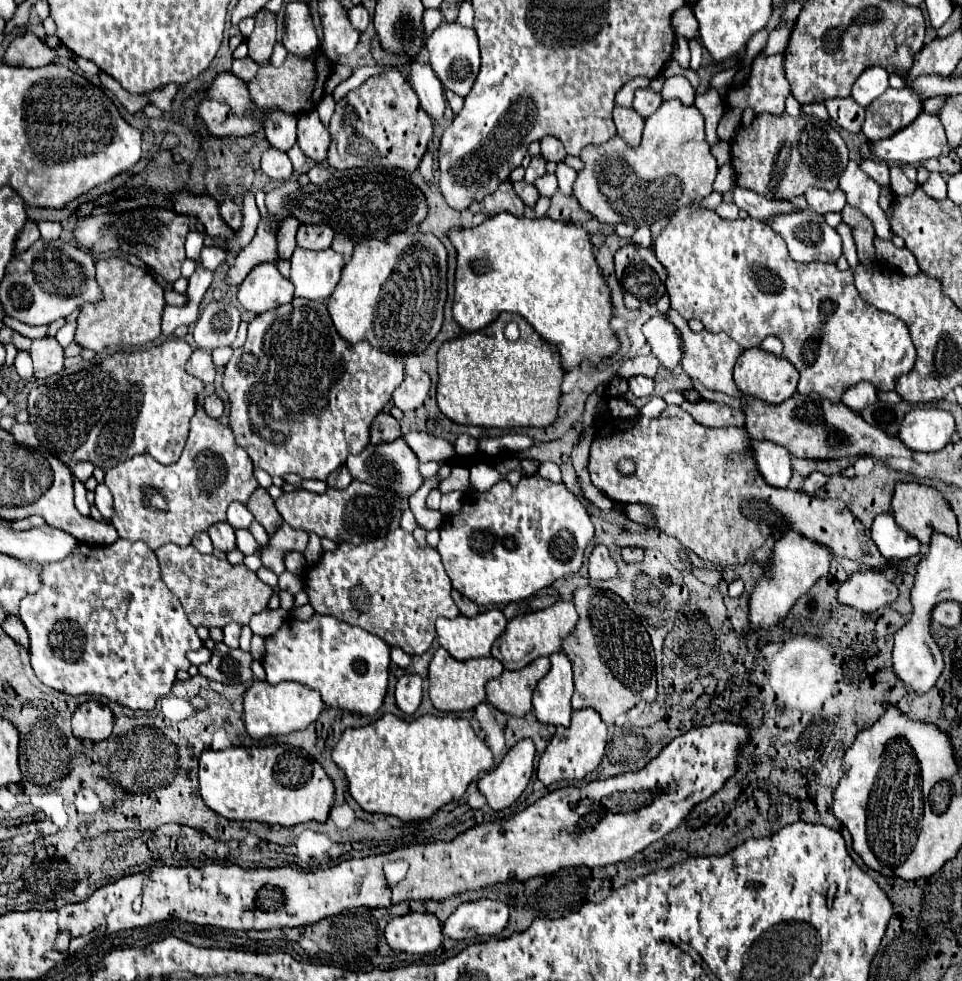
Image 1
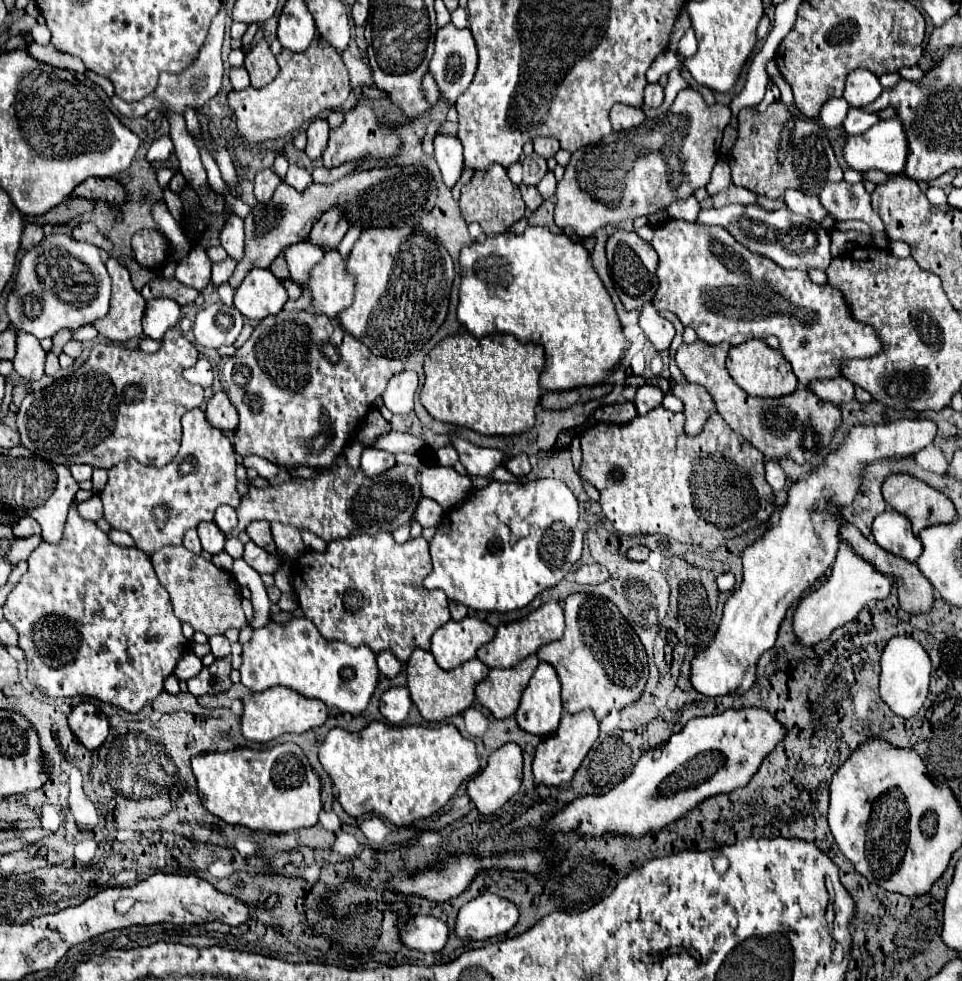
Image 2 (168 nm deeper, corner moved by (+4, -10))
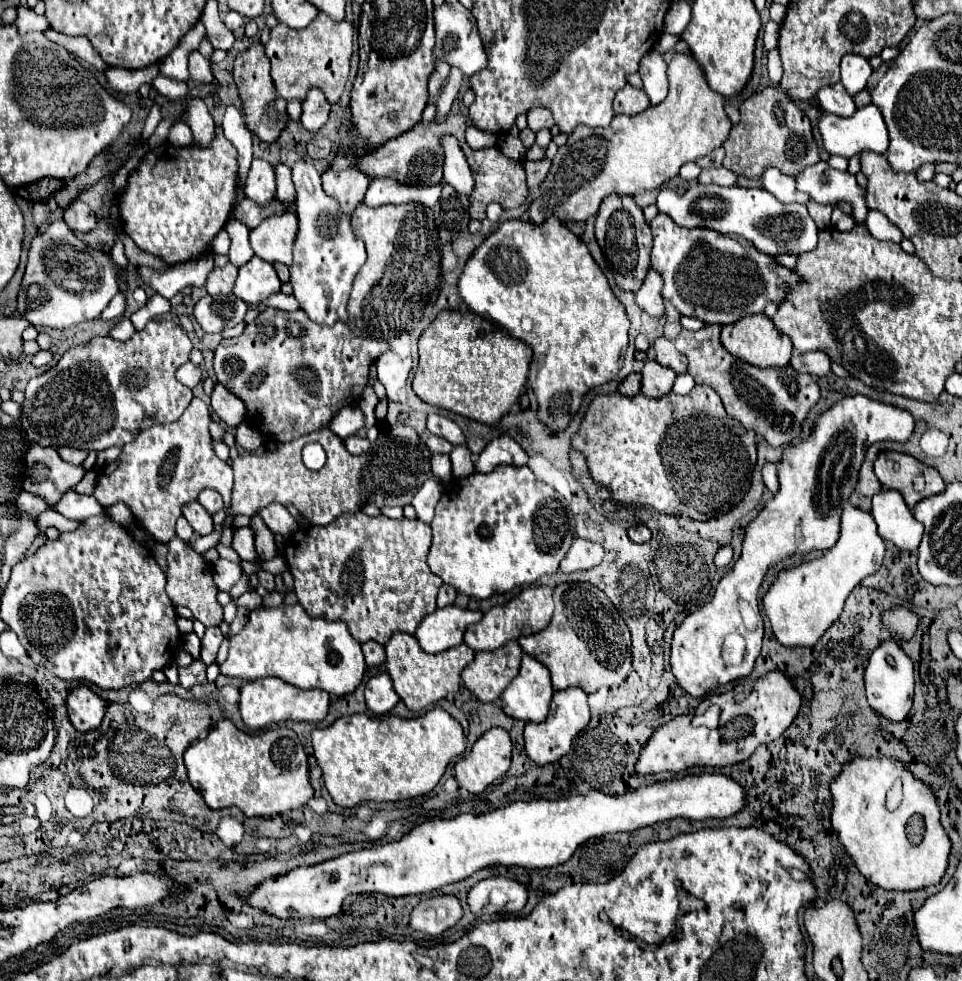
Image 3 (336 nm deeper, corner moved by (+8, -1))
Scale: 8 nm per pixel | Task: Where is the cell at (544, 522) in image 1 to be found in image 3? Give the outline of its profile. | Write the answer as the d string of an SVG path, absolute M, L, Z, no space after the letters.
M501 464L489 474L473 472L471 476L449 482L435 508L431 528L433 544L427 556L429 568L457 592L483 600L511 588L533 584L537 578L557 572L573 540L573 514L565 498L557 496L551 486L535 480L527 466L515 468L511 464Z

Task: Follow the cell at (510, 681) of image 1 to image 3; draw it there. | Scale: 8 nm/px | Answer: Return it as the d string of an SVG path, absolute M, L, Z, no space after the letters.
M511 640L491 652L477 652L473 662L461 672L463 684L477 696L477 700L493 702L517 674L521 656L523 650L517 640Z

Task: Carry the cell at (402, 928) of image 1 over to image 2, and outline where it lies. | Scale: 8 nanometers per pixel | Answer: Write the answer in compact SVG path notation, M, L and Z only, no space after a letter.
M417 915L399 929L399 941L407 949L415 949L421 953L441 951L447 943L447 937L449 937L447 925L435 917Z

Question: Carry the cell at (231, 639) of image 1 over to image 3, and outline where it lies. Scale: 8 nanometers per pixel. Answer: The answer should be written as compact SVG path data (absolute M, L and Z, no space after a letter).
M213 626L213 628L207 628L205 636L201 638L201 662L205 664L213 664L215 662L215 656L217 656L217 650L219 650L219 644L223 642L223 634L219 630L219 626Z

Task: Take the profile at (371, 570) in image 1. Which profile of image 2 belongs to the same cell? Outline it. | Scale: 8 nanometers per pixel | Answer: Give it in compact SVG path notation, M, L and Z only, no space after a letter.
M377 533L377 537L363 535L333 541L323 553L305 551L293 561L291 573L299 607L325 639L337 639L353 647L365 645L373 653L391 651L401 663L407 663L415 649L429 649L431 635L451 619L447 595L441 589L425 589L423 585L423 579L431 573L431 569L429 543L423 537L397 543L391 533Z

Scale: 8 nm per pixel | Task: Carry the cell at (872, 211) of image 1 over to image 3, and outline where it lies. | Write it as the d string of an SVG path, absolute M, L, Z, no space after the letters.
M817 162L813 166L803 168L795 176L797 188L809 194L819 204L833 204L833 202L851 202L853 204L853 218L865 222L867 206L865 206L865 190L857 186L857 180L849 172L839 172L831 168L827 162Z

